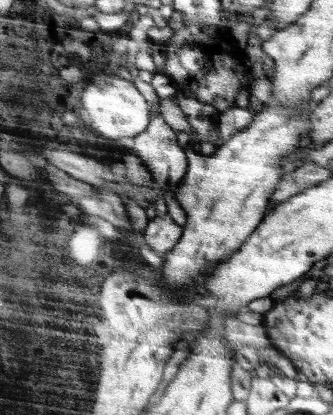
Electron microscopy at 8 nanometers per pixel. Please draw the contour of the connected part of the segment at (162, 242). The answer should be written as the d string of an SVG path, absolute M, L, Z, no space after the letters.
M168 213L150 218L143 232L148 246L158 255L170 251L183 234L182 227Z

